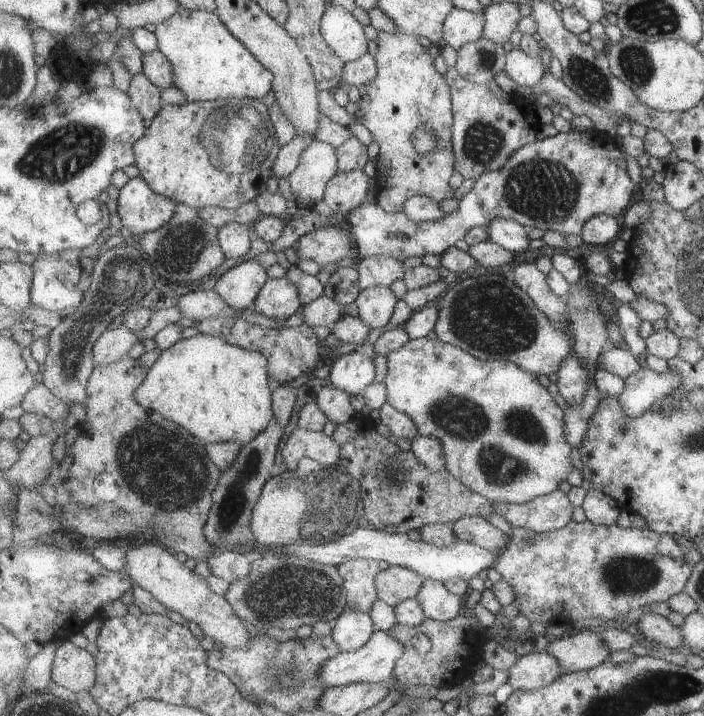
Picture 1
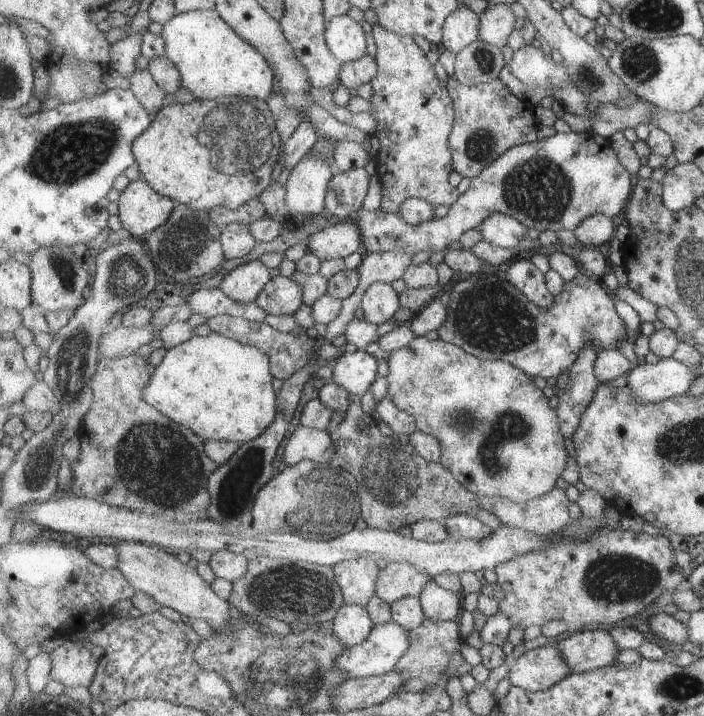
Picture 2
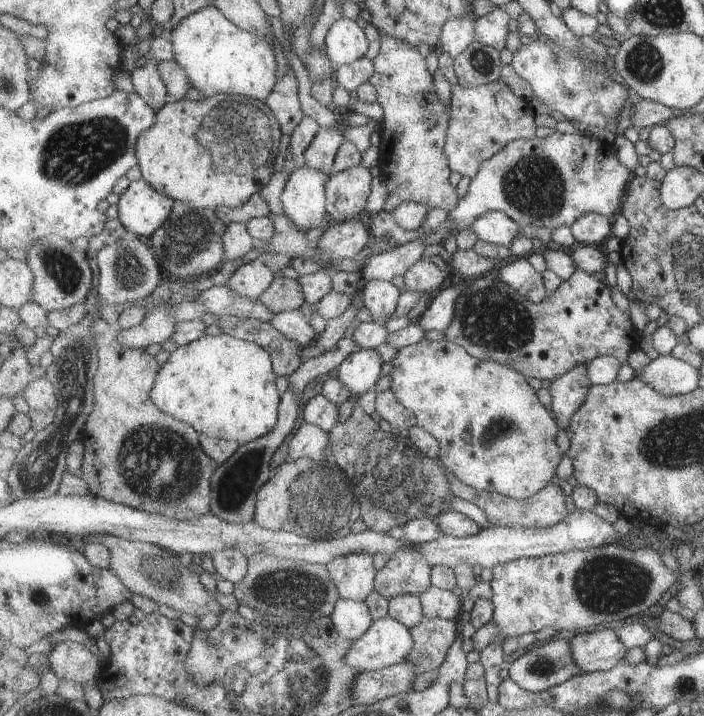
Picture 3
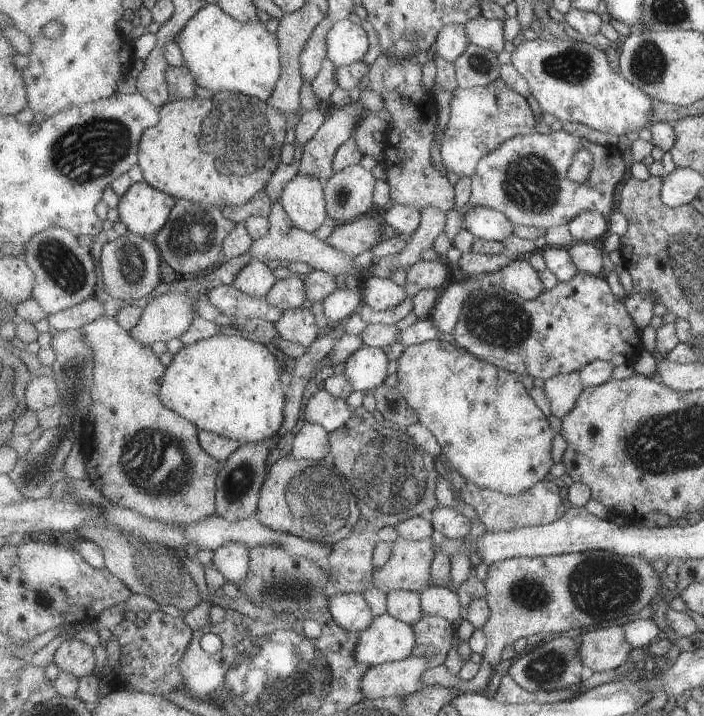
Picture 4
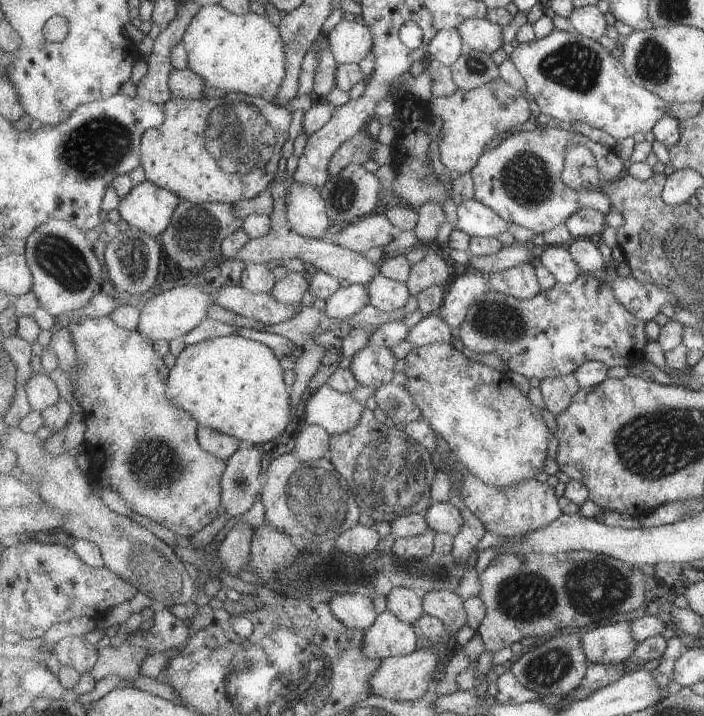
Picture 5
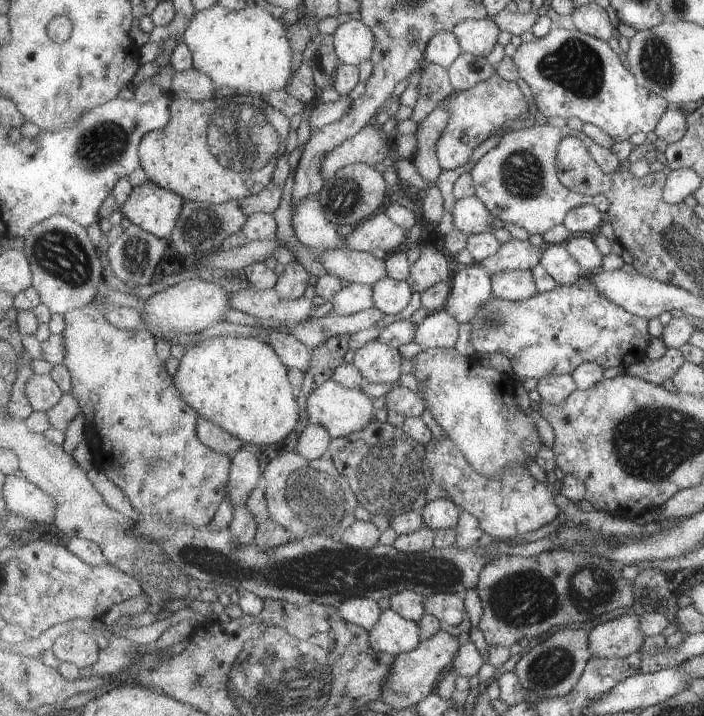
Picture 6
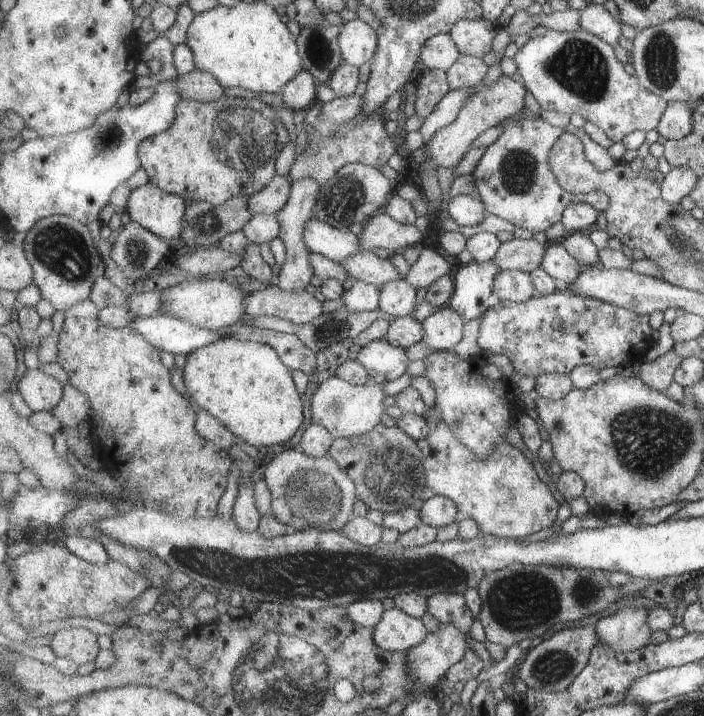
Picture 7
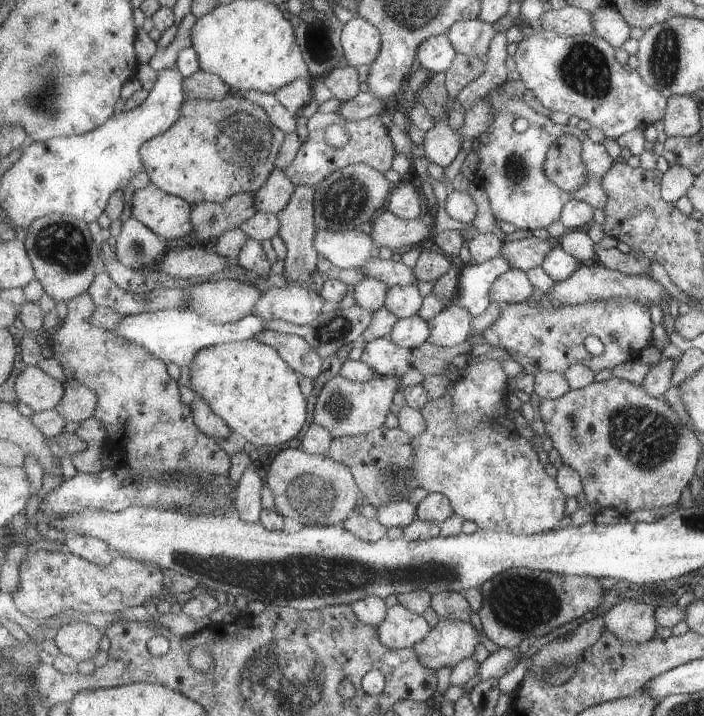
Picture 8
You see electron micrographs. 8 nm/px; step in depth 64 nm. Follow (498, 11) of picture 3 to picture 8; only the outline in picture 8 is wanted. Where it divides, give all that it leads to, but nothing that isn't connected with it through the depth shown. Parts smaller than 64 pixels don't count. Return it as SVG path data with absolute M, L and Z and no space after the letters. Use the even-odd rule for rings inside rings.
M467 19L456 22L448 35L458 53L485 60L495 32L497 30L491 23L481 19Z

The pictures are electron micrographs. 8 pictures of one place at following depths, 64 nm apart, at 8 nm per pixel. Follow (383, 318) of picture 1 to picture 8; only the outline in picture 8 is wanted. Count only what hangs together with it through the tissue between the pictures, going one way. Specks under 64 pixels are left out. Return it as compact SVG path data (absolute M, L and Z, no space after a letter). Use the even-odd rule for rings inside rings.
M416 284L389 287L386 307L398 319L409 318L422 309L423 296Z

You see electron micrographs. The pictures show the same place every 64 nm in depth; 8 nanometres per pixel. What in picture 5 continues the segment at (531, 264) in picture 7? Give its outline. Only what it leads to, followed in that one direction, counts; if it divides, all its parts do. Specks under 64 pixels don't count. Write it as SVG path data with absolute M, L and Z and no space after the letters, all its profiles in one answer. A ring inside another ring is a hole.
M515 242L510 247L503 247L494 255L475 256L469 253L466 268L471 266L489 276L499 271L504 271L525 263L531 263L531 260L537 254L539 254L537 249L529 249L525 243Z

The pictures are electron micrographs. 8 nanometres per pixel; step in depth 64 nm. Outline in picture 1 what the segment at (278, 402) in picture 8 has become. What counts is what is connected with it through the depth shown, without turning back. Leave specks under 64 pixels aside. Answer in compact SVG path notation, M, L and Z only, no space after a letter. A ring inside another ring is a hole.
M197 334L194 337L188 339L181 339L177 341L171 348L164 350L158 356L158 359L154 362L151 368L149 368L148 377L145 382L137 388L135 393L136 401L145 408L155 411L156 413L164 416L165 420L169 420L173 423L177 422L179 426L188 430L192 435L200 438L206 444L208 443L220 443L220 442L238 442L246 445L251 442L254 438L257 438L264 430L267 430L269 424L274 419L273 410L273 393L269 388L269 369L268 369L268 358L265 358L264 354L257 351L248 351L244 348L235 346L230 342L221 340L220 338L210 337L204 334Z

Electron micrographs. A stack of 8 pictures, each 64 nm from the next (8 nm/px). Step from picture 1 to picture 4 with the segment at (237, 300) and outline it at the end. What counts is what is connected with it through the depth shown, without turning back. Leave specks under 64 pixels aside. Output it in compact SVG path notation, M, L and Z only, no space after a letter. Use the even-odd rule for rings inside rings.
M252 259L238 272L232 285L251 296L266 297L277 281L265 262Z

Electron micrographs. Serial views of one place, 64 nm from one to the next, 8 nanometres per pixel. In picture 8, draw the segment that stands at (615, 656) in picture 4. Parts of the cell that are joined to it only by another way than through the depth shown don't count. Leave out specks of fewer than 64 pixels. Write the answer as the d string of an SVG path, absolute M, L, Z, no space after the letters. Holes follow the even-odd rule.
M624 599L604 616L604 630L615 634L621 642L643 644L653 640L657 632L656 607Z

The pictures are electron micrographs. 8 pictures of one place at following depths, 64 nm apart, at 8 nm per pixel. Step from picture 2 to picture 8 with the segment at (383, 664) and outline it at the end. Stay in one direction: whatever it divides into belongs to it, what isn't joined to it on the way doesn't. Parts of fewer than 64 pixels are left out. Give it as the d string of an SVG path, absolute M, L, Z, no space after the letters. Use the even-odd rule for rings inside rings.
M401 604L388 608L385 620L377 626L381 642L390 649L413 649L432 629L428 619Z

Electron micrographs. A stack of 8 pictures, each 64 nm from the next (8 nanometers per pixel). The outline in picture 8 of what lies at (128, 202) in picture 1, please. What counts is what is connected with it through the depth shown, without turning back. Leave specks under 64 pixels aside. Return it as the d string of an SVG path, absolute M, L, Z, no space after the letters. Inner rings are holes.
M149 182L133 193L131 216L165 240L183 238L193 230L189 217L193 204L177 195L170 195Z

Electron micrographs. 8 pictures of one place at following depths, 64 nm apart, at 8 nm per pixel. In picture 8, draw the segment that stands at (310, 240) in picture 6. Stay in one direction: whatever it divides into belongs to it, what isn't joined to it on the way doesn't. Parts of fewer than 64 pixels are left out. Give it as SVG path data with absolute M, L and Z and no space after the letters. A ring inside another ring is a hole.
M317 229L314 243L321 257L338 268L363 268L373 257L379 257L378 246L373 237L359 230L337 232L331 229Z

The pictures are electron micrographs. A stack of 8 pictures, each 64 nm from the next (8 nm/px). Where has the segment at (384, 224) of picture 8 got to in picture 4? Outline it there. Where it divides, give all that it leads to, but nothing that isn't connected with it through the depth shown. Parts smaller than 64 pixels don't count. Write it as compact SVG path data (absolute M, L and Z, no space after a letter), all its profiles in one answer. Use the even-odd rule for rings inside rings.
M382 211L361 215L352 221L338 223L332 233L324 239L329 246L357 258L359 254L371 250L382 240L382 228L387 223Z

